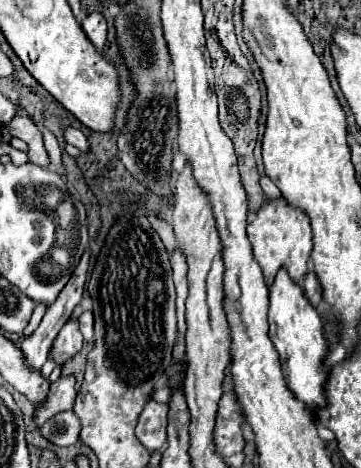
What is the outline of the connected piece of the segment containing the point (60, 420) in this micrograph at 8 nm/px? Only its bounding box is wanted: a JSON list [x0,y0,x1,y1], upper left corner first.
[41,411,81,447]

